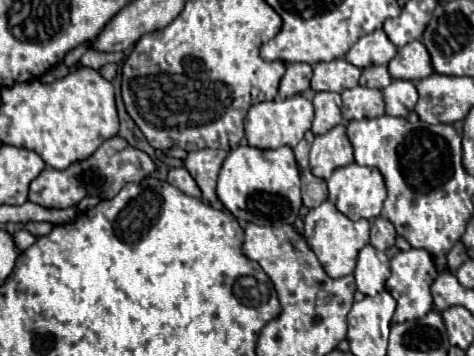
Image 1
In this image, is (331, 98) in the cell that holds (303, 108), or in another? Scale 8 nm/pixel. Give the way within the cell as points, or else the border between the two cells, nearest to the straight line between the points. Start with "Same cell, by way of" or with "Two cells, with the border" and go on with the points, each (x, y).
Two cells, with the border (310, 130), (314, 119), (314, 107), (312, 101)

